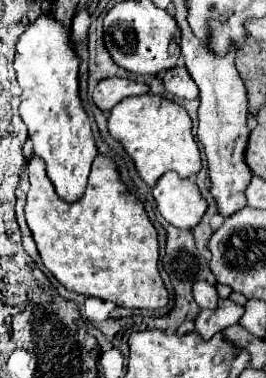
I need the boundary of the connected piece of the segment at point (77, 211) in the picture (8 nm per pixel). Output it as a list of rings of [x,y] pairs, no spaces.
[[[101,153],[95,157],[89,185],[75,203],[59,199],[45,173],[45,163],[37,155],[27,161],[25,171],[31,183],[25,219],[43,265],[61,285],[69,291],[113,301],[129,309],[161,309],[167,305],[167,289],[157,269],[157,231],[149,221],[143,203],[121,181],[111,157]]]

